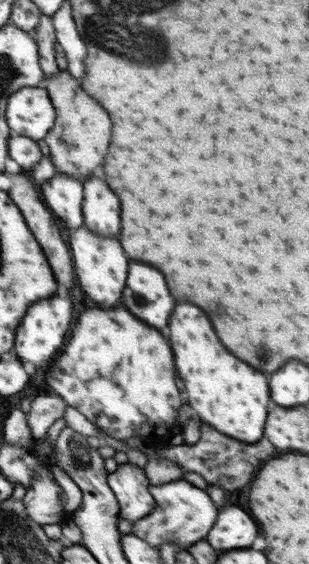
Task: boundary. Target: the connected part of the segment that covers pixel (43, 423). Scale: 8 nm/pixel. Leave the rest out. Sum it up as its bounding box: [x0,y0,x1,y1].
[28,391,68,440]

